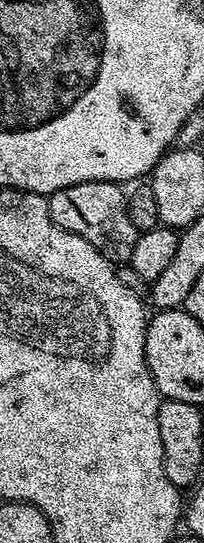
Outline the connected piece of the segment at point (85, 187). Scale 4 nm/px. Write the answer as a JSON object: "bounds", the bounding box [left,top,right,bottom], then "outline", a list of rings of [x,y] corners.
{"bounds":[47,180,138,266],"outline":[[[110,180],[82,182],[51,193],[47,202],[50,218],[54,218],[54,222],[62,226],[62,230],[70,230],[86,238],[86,242],[96,247],[107,260],[124,266],[132,259],[138,233],[130,220],[130,214],[127,213],[126,192],[120,188],[123,187],[119,183]]]}

